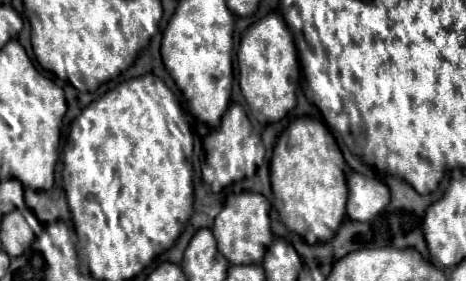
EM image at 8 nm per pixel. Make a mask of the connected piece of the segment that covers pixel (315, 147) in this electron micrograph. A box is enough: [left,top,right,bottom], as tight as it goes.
[270,117,347,245]

